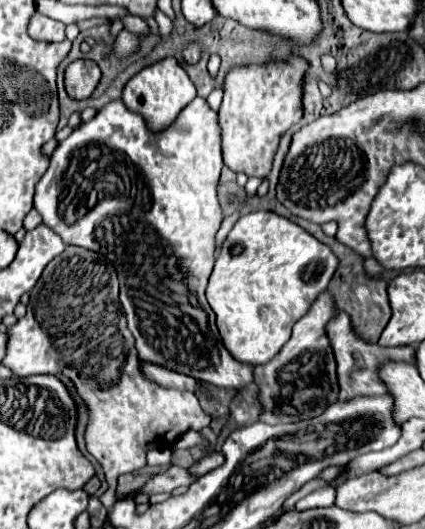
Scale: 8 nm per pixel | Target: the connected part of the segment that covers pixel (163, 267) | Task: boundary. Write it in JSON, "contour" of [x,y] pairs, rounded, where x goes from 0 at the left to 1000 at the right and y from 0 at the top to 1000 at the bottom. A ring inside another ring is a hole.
{"contour":[[[459,183],[435,206],[426,206],[421,221],[412,221],[412,229],[384,248],[351,248],[341,225],[327,214],[304,210],[285,187],[271,187],[252,198],[242,198],[209,233],[195,233],[181,244],[172,244],[172,251],[134,274],[134,282],[120,293],[115,319],[92,338],[92,346],[82,350],[78,391],[101,410],[101,422],[115,433],[125,433],[153,456],[153,463],[181,463],[181,467],[214,471],[224,478],[247,482],[266,497],[266,505],[275,509],[275,520],[280,520],[280,569],[285,569],[285,580],[289,580],[294,599],[299,599],[299,618],[318,637],[318,656],[327,664],[332,682],[360,682],[365,690],[379,690],[388,698],[407,698],[416,705],[435,705],[445,713],[501,724],[511,732],[562,735],[572,728],[595,724],[595,694],[562,686],[529,660],[520,633],[511,626],[511,614],[506,614],[506,592],[492,580],[487,561],[482,561],[487,527],[492,527],[501,501],[506,501],[506,471],[511,471],[506,440],[515,437],[520,418],[525,418],[525,399],[520,399],[520,388],[511,376],[511,342],[515,342],[515,327],[525,319],[515,270],[520,270],[520,255],[515,255],[515,236],[511,236],[511,214],[501,206],[492,206],[487,191],[473,183]]]}

